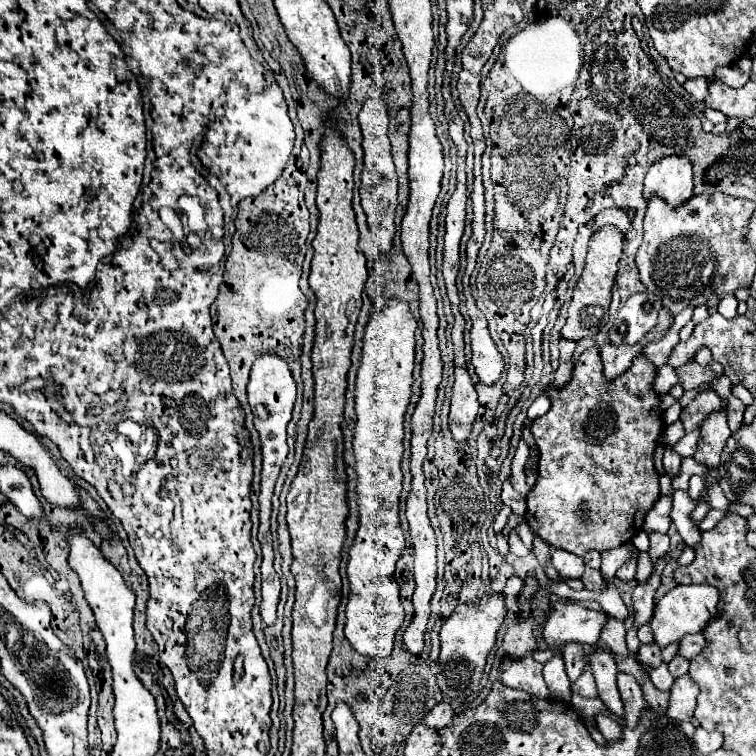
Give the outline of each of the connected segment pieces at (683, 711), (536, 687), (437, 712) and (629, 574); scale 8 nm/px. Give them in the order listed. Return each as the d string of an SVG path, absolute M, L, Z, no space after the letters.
M689 675L675 679L669 691L669 707L665 711L667 717L673 721L689 721L697 705L697 695L699 687L691 681Z
M525 655L519 661L513 661L507 669L501 673L501 681L507 687L527 691L535 697L547 697L547 685L543 681L543 665L539 665L531 655Z
M439 703L439 705L435 705L435 707L427 713L425 725L431 727L431 729L443 729L443 727L451 725L453 715L455 715L455 713L453 713L453 709L451 709L449 703Z
M631 559L623 567L617 569L615 577L621 579L621 581L633 581L635 579L635 569L637 569L637 559Z

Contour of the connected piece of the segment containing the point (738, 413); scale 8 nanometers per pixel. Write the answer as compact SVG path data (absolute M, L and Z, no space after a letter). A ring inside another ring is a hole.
M731 395L727 399L727 419L729 419L731 433L735 433L743 425L743 411L745 411L745 405L737 397Z

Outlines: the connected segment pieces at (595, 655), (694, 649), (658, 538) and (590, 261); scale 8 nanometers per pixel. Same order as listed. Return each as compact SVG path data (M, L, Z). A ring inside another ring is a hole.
M593 651L589 655L589 667L591 673L595 677L597 683L597 691L599 691L599 699L605 703L605 707L617 715L623 717L623 701L619 697L619 689L617 689L617 665L615 659L611 657L609 651Z
M697 633L697 635L685 635L685 637L681 637L681 641L679 641L679 651L677 651L677 655L681 655L681 657L685 657L685 659L691 659L691 657L695 657L695 653L699 653L699 651L703 651L703 635L701 633Z
M649 533L649 541L651 541L651 549L649 549L649 555L653 559L653 563L659 561L659 557L663 557L667 551L669 551L669 535L663 535L663 533Z
M605 225L597 233L591 235L589 251L585 259L585 269L573 289L573 299L569 303L569 317L561 329L561 335L571 341L579 341L583 337L597 335L605 323L609 321L609 303L611 303L611 289L617 275L617 263L623 251L623 233L615 225Z

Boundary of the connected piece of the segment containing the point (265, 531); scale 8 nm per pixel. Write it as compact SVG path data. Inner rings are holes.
M265 353L263 357L257 357L257 361L251 367L249 383L247 383L247 401L253 411L253 423L255 429L259 431L261 439L261 453L263 453L263 471L261 471L261 491L259 491L259 541L267 559L267 553L271 551L271 535L269 535L269 515L271 515L271 497L273 497L273 487L279 477L281 465L285 463L287 457L287 423L291 419L293 403L295 403L297 391L295 391L295 381L291 377L289 365L279 357Z

